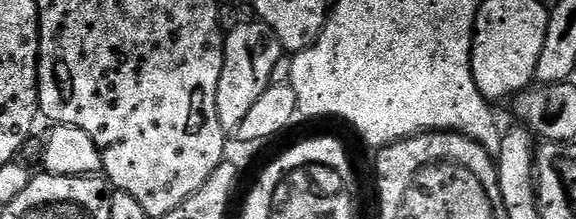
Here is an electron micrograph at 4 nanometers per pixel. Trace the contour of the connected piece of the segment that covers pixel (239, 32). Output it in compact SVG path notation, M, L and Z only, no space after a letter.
M261 23L253 24L238 25L224 37L224 67L216 91L216 111L220 123L227 131L237 131L240 123L244 123L244 115L248 115L248 110L256 104L256 99L264 95L271 84L273 65L277 63L280 53L280 46L273 33Z

